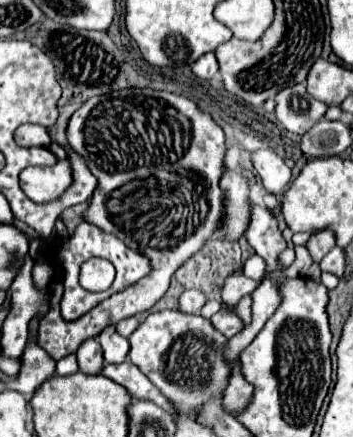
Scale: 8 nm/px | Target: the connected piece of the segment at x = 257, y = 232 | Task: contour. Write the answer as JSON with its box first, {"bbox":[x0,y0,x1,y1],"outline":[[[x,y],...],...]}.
{"bbox":[244,204,287,279],"outline":[[[251,204],[251,217],[244,233],[245,239],[253,247],[257,255],[261,255],[267,263],[267,271],[263,279],[267,279],[273,271],[283,271],[285,267],[279,263],[281,251],[285,251],[287,243],[278,228],[276,216],[267,208]]]}

